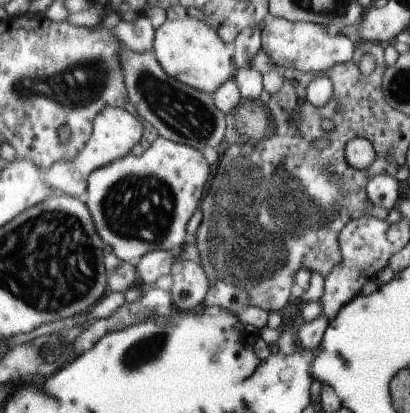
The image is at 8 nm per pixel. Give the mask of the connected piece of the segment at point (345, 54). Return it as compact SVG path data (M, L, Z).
M270 16L261 32L262 50L282 71L288 67L313 73L323 73L330 67L349 61L356 48L349 36L341 32L331 35L326 26L311 22L293 22L285 18Z

